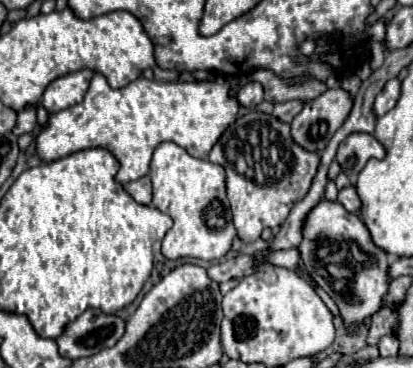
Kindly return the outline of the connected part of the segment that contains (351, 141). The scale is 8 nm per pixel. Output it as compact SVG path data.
M351 133L345 141L339 143L335 159L341 165L341 171L349 177L349 181L355 183L359 171L371 157L383 159L385 157L383 145L369 133Z

